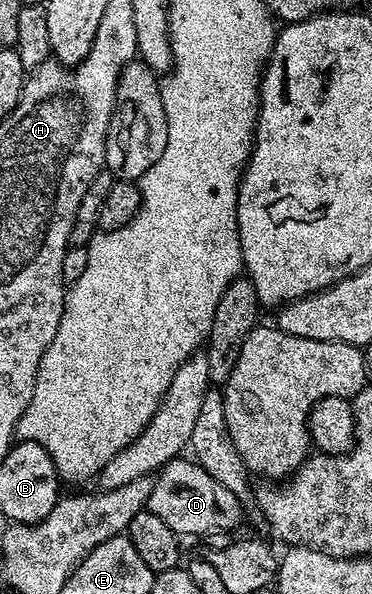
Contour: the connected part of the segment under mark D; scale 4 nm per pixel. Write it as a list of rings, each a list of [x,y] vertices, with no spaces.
[[[177,457],[161,467],[155,476],[153,491],[147,501],[147,510],[153,511],[178,537],[199,535],[205,537],[212,531],[231,532],[240,523],[244,511],[242,501],[226,485],[218,485],[206,469],[188,457]]]

